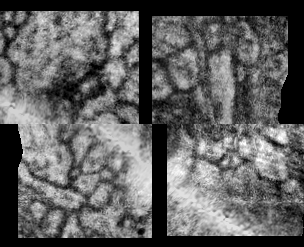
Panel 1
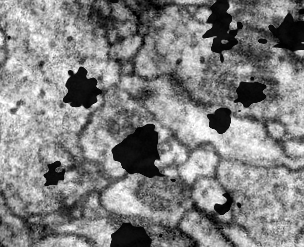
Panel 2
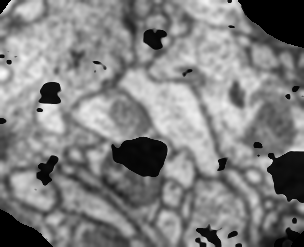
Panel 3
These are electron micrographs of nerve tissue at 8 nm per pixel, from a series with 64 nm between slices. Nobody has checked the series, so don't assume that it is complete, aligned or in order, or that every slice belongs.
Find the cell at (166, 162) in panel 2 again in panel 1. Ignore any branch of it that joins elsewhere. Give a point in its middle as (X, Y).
(134, 115)

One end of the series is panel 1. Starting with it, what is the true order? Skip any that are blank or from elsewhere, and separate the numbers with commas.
1, 3, 2

